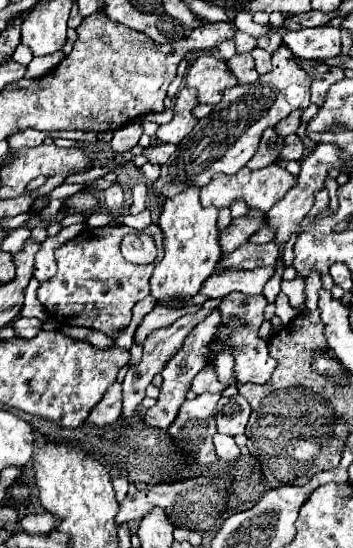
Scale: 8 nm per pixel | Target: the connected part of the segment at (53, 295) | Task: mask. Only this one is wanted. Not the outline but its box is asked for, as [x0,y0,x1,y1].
[38,227,156,337]

